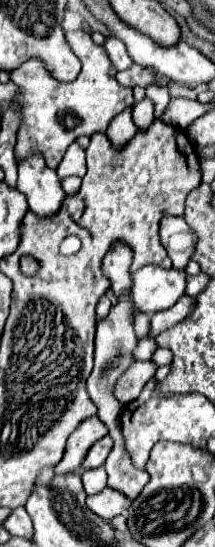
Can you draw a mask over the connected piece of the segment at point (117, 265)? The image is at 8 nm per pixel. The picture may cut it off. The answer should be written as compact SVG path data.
M112 244L108 256L104 256L102 260L102 270L104 276L108 276L110 280L114 296L126 292L132 286L130 264L132 264L132 248L128 248L128 244Z

